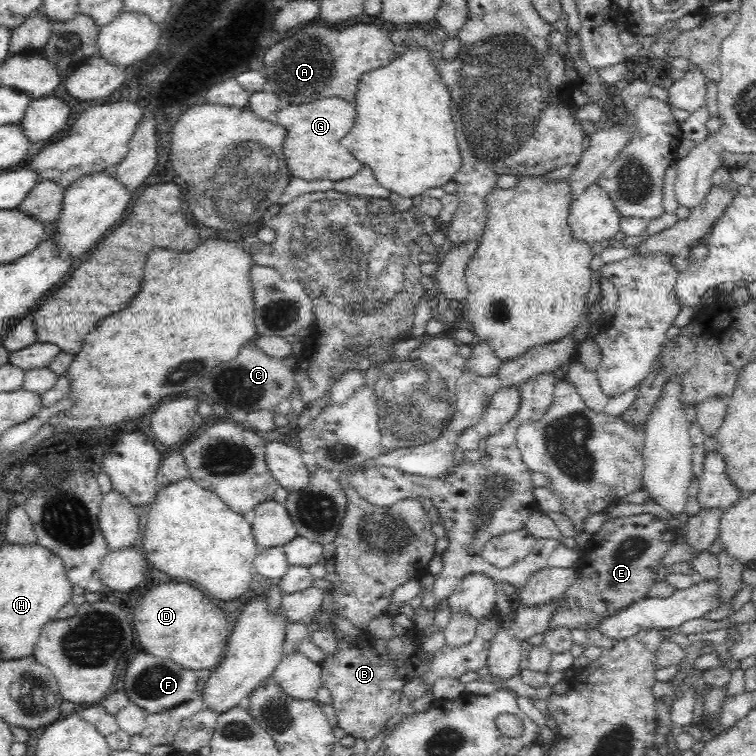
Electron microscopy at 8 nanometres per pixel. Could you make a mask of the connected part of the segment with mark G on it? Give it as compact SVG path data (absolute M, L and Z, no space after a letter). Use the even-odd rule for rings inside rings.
M338 96L322 98L306 104L291 104L279 109L273 119L287 131L283 143L286 163L293 177L306 180L348 178L362 170L362 162L341 144L354 127L357 105Z

